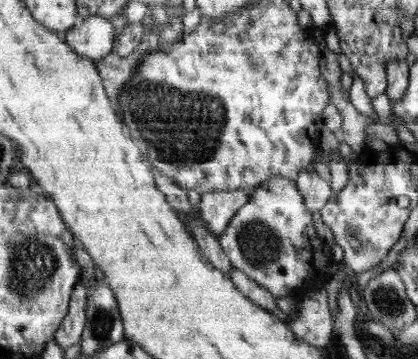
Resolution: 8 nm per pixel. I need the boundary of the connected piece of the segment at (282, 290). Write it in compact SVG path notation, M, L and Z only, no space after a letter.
M274 178L250 196L252 202L234 216L230 228L220 236L234 268L246 272L274 296L290 296L292 290L304 290L306 294L320 290L328 280L332 248L322 234L316 234L312 212L304 204L306 198L300 194L298 182Z

